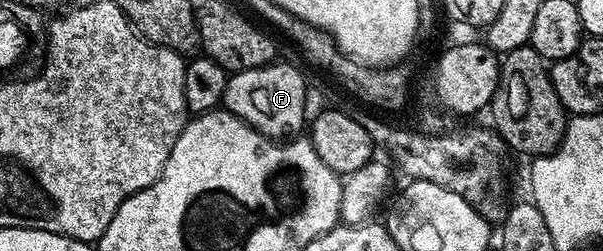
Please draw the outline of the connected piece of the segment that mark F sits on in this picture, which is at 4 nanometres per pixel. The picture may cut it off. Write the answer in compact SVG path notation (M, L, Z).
M272 62L264 68L234 73L227 81L221 104L238 120L245 121L250 128L256 128L263 137L283 142L288 138L298 137L302 128L304 131L303 115L309 112L309 81L293 65L279 63Z

